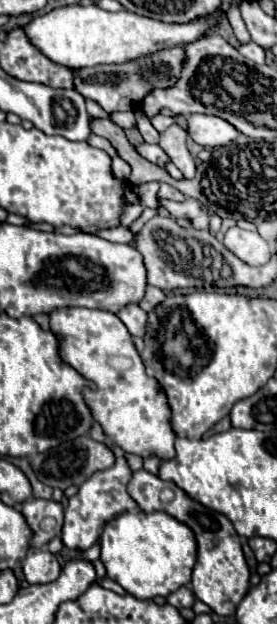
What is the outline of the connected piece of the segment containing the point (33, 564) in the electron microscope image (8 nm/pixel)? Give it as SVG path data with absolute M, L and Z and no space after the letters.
M31 550L23 562L23 574L29 584L53 582L61 572L57 558L47 550Z

